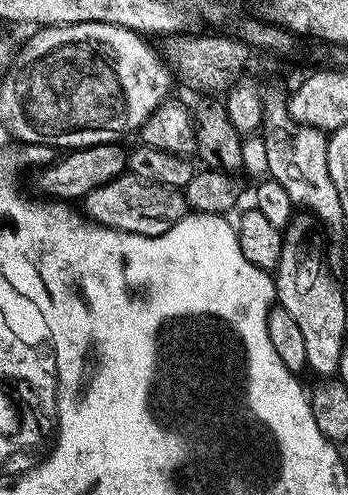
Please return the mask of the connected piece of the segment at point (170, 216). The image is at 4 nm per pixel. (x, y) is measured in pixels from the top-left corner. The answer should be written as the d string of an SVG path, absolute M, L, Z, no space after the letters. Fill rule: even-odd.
M129 174L87 194L84 198L85 204L85 215L93 223L133 236L162 236L188 215L187 199L179 189L148 184L144 180L135 180Z

